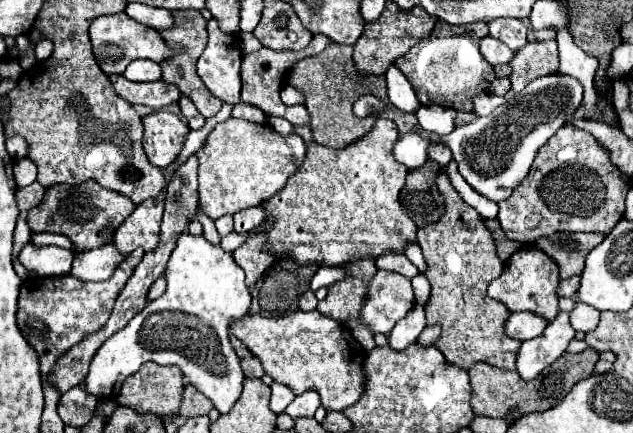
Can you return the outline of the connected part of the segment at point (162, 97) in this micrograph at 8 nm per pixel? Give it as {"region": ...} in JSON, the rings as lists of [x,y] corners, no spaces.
{"region":[[[112,75],[110,81],[114,85],[114,91],[132,105],[140,103],[140,105],[158,109],[158,107],[166,107],[182,97],[182,93],[176,85],[168,85],[162,79],[158,79],[156,83],[130,83],[122,75]]]}

